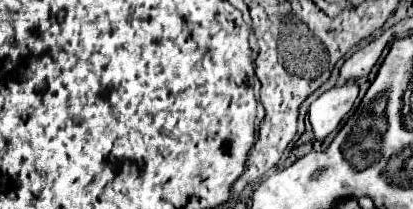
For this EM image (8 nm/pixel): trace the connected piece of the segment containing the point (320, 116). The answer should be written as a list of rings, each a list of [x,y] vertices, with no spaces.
[[[339,85],[339,87],[325,91],[319,99],[315,99],[311,103],[309,123],[313,127],[315,139],[321,141],[339,127],[339,123],[351,111],[351,107],[357,99],[357,93],[359,93],[357,85],[351,85],[351,87]]]

